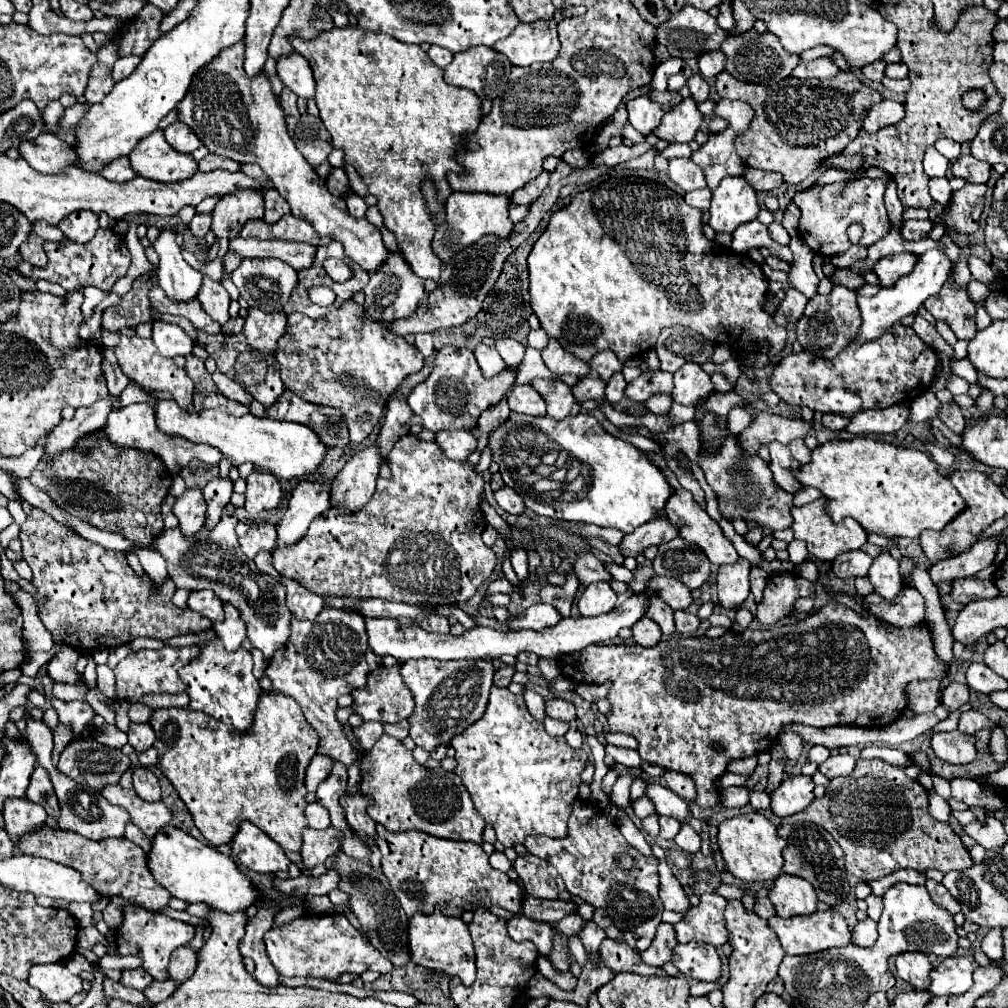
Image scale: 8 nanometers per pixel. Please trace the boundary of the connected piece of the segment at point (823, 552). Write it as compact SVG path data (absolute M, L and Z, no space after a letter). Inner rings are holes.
M822 498L812 502L812 504L806 504L806 506L800 506L800 508L792 508L792 530L794 530L794 538L796 540L802 540L806 542L808 546L808 552L812 556L816 556L818 560L828 560L832 562L838 554L844 554L844 552L850 552L850 550L858 550L864 542L866 542L866 530L862 530L862 526L854 520L854 518L844 518L842 522L834 524L826 512L822 510Z

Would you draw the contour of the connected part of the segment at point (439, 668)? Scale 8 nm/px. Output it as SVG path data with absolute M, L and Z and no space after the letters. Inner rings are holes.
M410 660L400 666L402 680L414 696L414 712L408 718L410 738L424 750L450 744L450 738L462 734L470 724L482 718L492 686L494 666L486 660Z

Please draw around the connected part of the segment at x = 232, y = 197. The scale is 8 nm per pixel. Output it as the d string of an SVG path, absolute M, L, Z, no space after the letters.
M256 188L236 190L220 198L212 212L212 232L218 238L236 238L242 226L252 218L264 216L264 192Z

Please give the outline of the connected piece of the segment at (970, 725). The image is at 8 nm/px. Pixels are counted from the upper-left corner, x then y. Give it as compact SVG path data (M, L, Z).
M966 710L960 714L958 730L966 734L976 734L982 728L992 728L994 722L990 722L986 716L982 716L978 710Z

